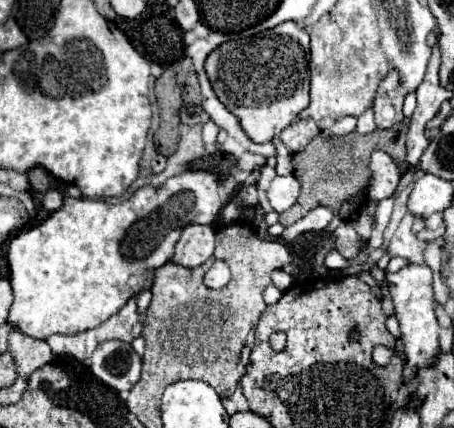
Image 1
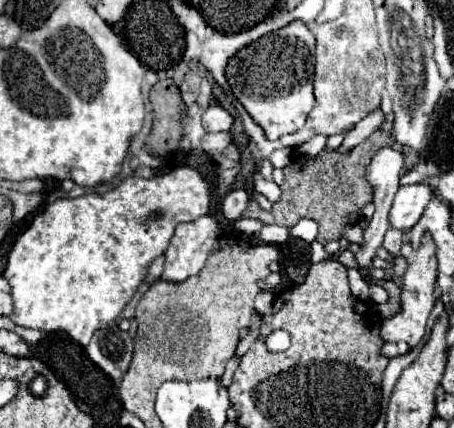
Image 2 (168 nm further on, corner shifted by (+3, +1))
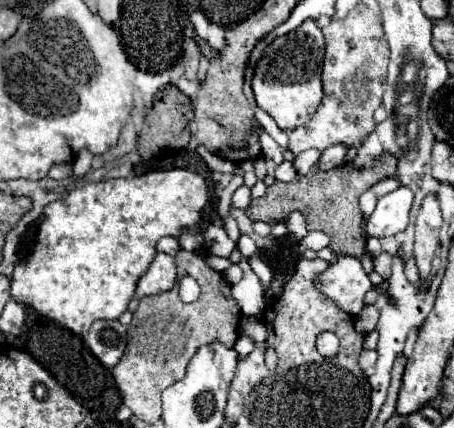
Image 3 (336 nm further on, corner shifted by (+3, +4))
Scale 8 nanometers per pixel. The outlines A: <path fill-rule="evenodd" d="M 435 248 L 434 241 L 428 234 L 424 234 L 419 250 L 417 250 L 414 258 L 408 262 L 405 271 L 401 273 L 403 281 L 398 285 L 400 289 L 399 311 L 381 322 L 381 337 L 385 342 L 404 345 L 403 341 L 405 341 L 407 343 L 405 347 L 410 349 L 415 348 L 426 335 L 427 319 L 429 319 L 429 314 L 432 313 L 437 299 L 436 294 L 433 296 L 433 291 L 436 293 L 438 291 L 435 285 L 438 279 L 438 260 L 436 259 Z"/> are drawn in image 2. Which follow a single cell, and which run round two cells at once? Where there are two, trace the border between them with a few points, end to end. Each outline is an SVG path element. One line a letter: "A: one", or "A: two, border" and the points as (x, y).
A: one

